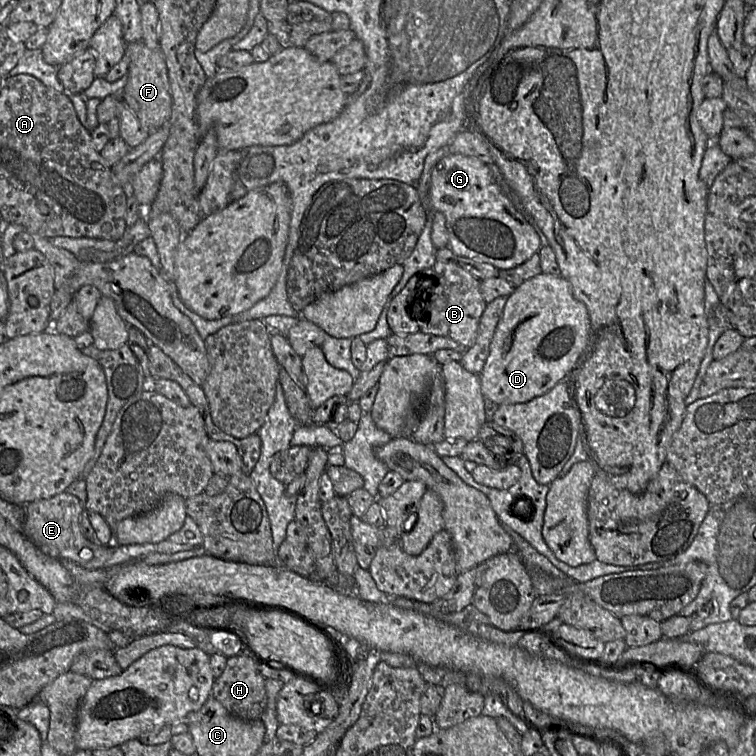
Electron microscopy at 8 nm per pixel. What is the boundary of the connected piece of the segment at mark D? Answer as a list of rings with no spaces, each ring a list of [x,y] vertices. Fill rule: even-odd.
[[[540,273],[515,287],[507,297],[502,316],[496,326],[493,338],[490,343],[490,351],[482,372],[480,373],[481,393],[484,399],[489,399],[497,405],[524,403],[535,397],[544,395],[551,390],[558,382],[565,380],[567,373],[572,369],[581,355],[591,333],[591,323],[588,310],[583,302],[574,297],[569,282],[562,276],[553,276]]]

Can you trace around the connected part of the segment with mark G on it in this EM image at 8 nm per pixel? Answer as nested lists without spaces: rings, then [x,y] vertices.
[[[447,153],[439,160],[431,172],[430,205],[434,211],[444,215],[449,235],[448,248],[458,256],[506,270],[526,262],[542,246],[534,228],[496,183],[490,167],[476,157]]]

